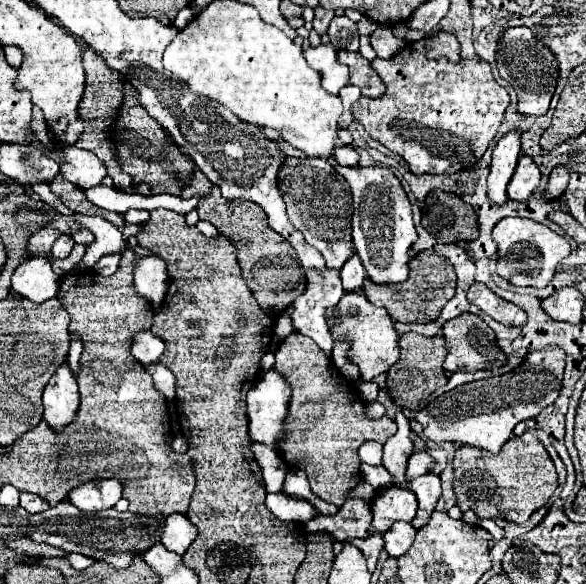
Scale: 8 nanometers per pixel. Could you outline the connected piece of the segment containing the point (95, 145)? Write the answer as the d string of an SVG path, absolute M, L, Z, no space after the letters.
M82 45L82 61L84 61L84 71L86 71L86 91L84 97L80 101L80 121L84 121L84 133L80 133L80 141L76 141L76 147L80 149L88 149L94 155L98 155L98 159L106 165L108 175L114 179L114 185L122 191L136 191L142 195L150 195L148 185L138 185L136 189L130 187L130 177L128 173L120 171L116 159L114 159L114 151L112 151L112 143L110 143L110 123L116 117L116 111L122 103L122 85L120 85L120 73L116 73L114 69L110 69L90 47Z

